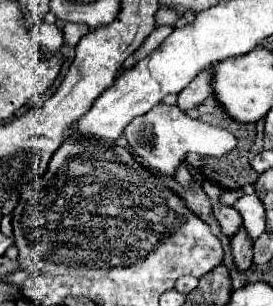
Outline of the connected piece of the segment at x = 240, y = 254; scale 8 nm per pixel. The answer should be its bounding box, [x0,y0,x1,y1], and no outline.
[232,228,252,272]

